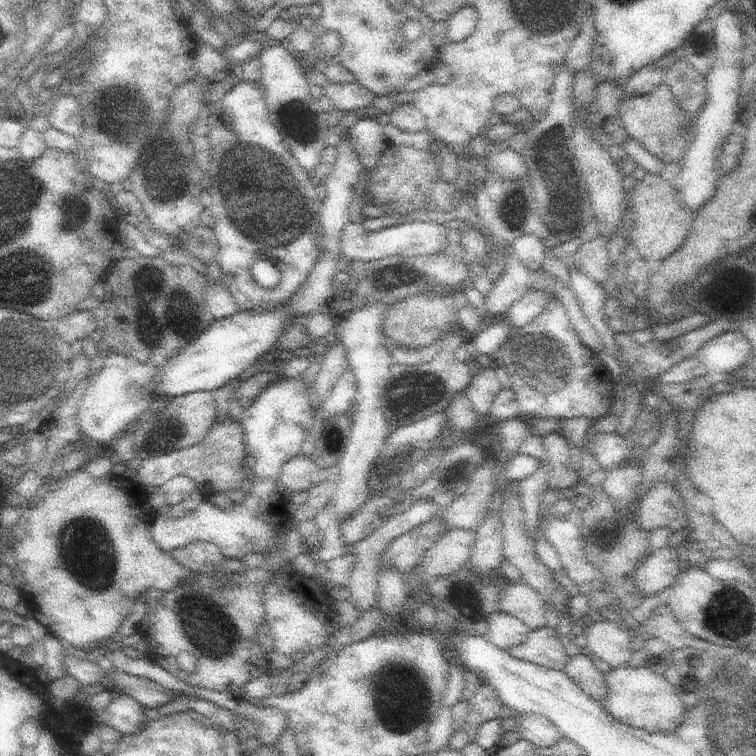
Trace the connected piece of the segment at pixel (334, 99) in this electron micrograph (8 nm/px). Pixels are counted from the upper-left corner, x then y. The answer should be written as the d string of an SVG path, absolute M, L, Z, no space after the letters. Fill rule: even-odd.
M327 82L321 88L323 88L323 96L329 98L333 110L339 114L347 114L351 110L361 110L361 108L373 106L373 98L377 96L375 92L367 90L359 82L355 82L355 84Z

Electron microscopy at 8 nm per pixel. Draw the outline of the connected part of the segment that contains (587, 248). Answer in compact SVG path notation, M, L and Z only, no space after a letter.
M597 236L591 242L579 242L579 250L569 258L569 262L597 284L611 276L611 256L603 236Z

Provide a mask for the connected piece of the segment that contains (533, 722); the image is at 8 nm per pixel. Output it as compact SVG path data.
M541 714L521 716L517 734L521 740L527 740L527 742L535 744L537 748L551 748L563 738L563 734L557 730L557 726Z

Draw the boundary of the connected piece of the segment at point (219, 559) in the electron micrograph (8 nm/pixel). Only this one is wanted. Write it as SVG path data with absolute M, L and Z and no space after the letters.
M195 542L185 548L177 548L171 552L171 558L181 566L187 566L193 574L215 574L221 570L225 558L217 546L211 542Z

